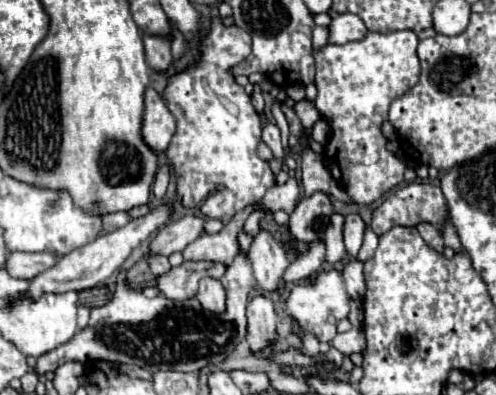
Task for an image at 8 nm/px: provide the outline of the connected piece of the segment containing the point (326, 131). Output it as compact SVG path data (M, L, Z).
M325 120L318 121L312 129L311 137L320 144L327 143L328 135L330 134L330 127Z

